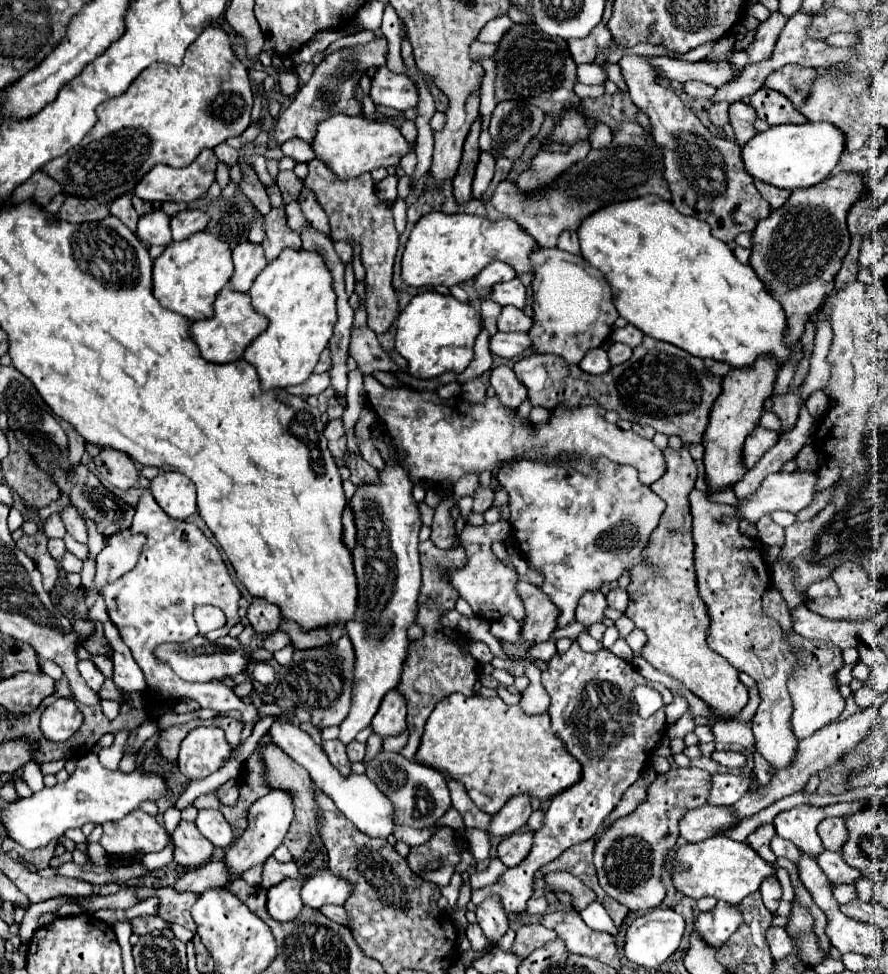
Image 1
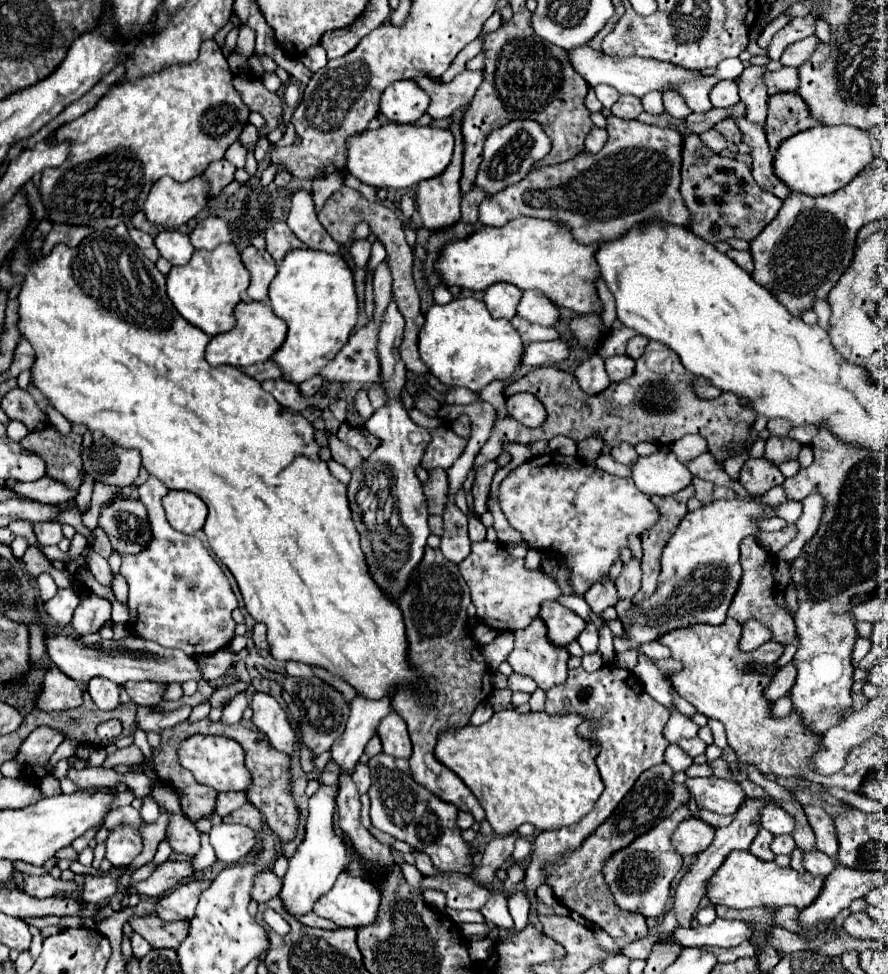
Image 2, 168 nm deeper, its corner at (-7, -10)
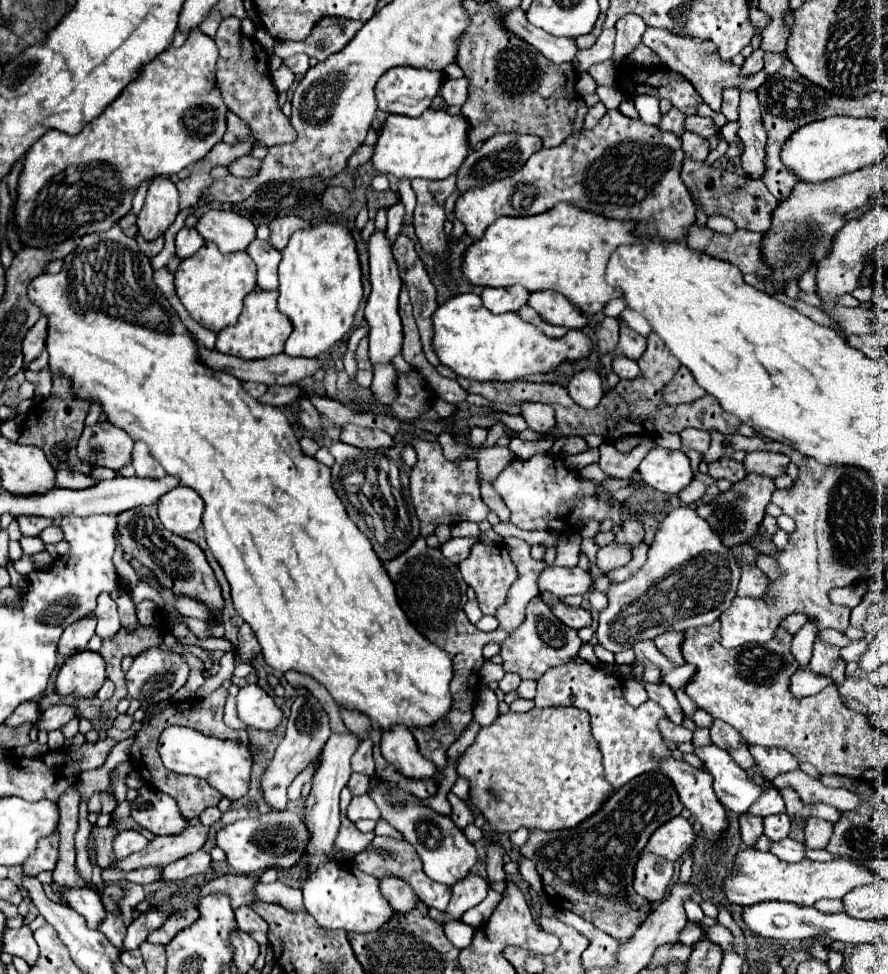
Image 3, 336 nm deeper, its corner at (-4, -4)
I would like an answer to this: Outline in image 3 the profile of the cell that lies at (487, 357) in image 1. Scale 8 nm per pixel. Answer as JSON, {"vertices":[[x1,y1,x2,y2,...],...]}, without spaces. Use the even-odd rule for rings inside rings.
{"vertices":[[451,538,449,542,445,542,441,546,441,552,445,558,449,558,449,562,459,564,461,560,465,560,469,556,469,550,479,542,479,538]]}

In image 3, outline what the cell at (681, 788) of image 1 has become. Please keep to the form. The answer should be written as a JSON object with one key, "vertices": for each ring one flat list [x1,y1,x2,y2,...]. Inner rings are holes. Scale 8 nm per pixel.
{"vertices":[[643,852,635,866,633,888,649,902,659,902,665,898,671,878,673,878,673,862]]}

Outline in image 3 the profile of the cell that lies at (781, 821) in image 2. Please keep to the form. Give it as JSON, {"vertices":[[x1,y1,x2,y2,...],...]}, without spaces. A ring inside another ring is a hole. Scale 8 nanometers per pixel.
{"vertices":[[715,744,695,746,695,756,713,776,715,794,725,808,743,814,763,794,763,790,753,784,747,774,733,762,727,750,721,750]]}

